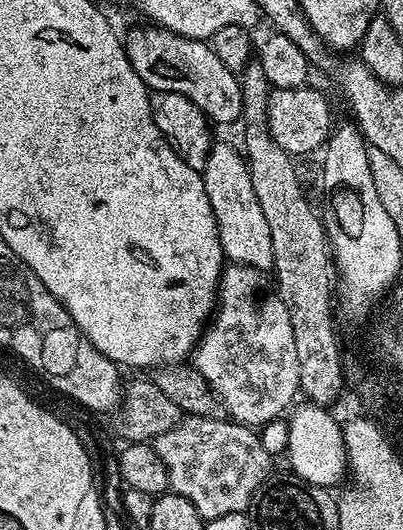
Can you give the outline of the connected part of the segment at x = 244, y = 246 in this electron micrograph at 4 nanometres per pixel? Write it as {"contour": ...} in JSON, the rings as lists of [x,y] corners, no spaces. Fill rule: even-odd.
{"contour":[[[215,144],[210,150],[206,166],[200,171],[204,179],[204,191],[208,191],[208,203],[212,203],[212,215],[216,215],[218,234],[222,244],[225,260],[230,263],[247,265],[253,269],[270,271],[274,268],[272,259],[272,231],[268,231],[268,222],[264,219],[264,211],[260,211],[260,199],[256,199],[256,187],[252,187],[250,168],[246,166],[246,158],[230,145]]]}

